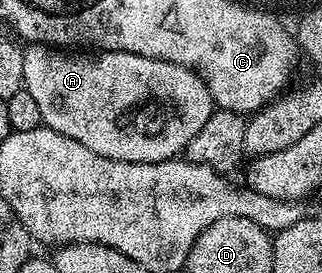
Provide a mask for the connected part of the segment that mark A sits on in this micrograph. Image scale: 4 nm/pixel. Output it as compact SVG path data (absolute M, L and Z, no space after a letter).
M29 44L22 49L23 54L23 80L27 92L31 92L35 104L39 107L39 116L42 123L49 129L67 136L71 140L79 140L83 148L91 148L91 152L99 152L99 156L107 156L111 160L123 160L124 162L162 162L168 158L176 158L188 146L190 140L211 120L214 112L213 97L206 88L204 80L193 70L183 68L174 62L164 62L158 58L148 58L132 54L126 50L103 50L100 52L62 52L60 49L44 44Z

